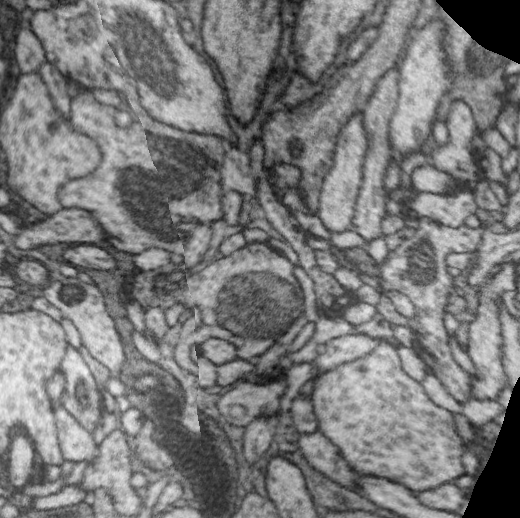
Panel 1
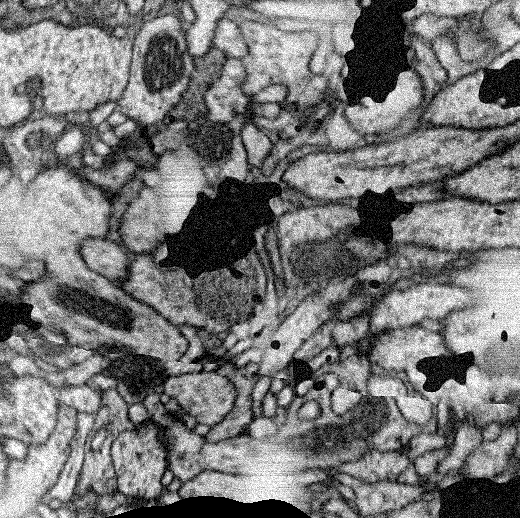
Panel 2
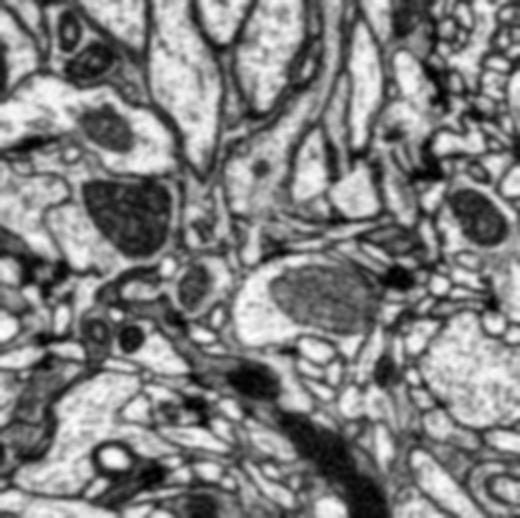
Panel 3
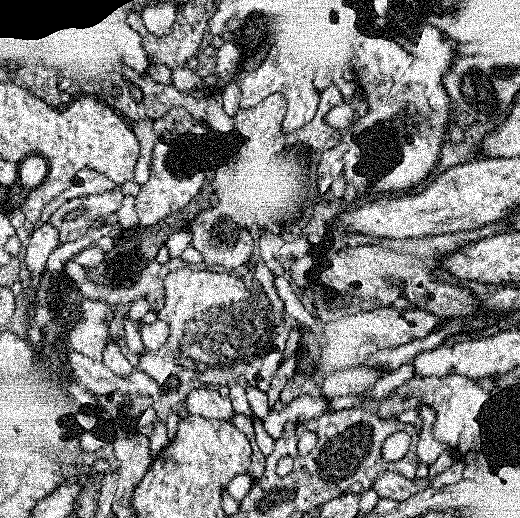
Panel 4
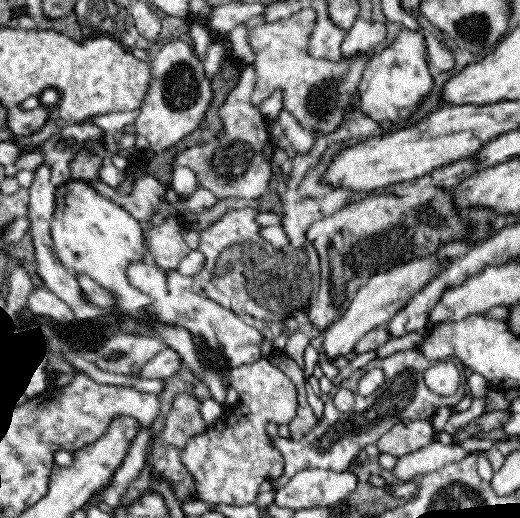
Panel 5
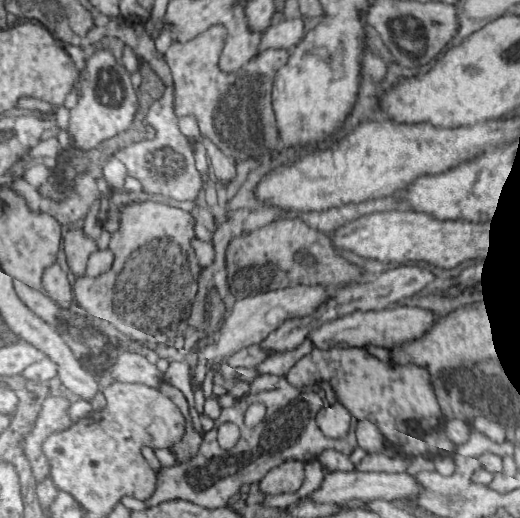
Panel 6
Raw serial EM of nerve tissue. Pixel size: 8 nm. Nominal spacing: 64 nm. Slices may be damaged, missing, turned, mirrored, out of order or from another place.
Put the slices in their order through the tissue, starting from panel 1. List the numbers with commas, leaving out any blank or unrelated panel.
1, 3, 4, 6, 5, 2

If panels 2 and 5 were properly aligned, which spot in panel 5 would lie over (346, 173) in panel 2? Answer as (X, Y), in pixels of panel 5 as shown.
(374, 161)

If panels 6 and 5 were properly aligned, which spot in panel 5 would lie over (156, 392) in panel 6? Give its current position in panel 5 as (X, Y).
(276, 371)

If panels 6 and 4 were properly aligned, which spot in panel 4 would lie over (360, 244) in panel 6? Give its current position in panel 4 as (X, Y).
(459, 271)

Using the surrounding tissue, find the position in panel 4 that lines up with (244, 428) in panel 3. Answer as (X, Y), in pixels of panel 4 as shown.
(67, 267)

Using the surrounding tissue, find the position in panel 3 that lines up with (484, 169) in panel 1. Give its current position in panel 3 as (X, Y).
(437, 96)

